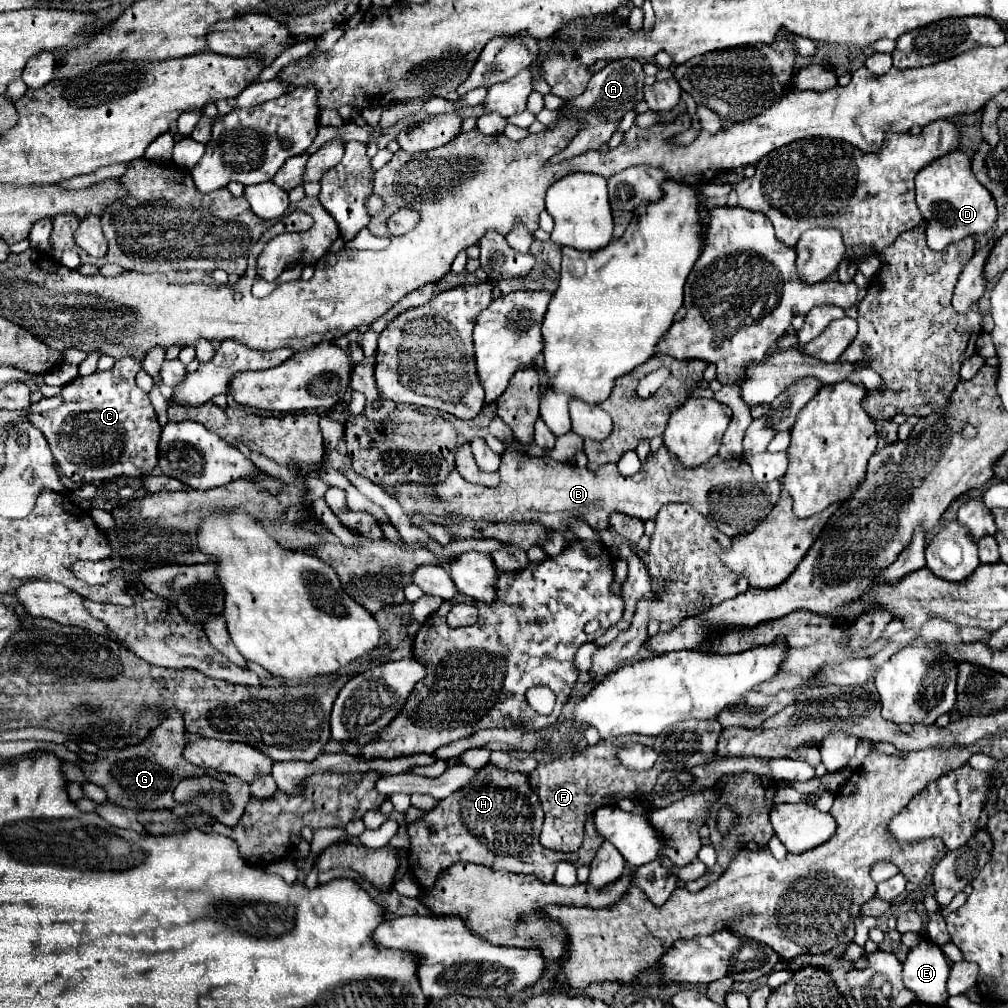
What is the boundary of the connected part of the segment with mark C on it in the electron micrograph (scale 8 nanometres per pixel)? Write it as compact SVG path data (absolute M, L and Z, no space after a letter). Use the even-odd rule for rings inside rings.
M119 359L109 371L77 377L57 397L41 397L27 407L27 419L45 435L55 463L75 483L107 481L121 475L147 475L157 467L161 425L149 395L135 385L141 361Z

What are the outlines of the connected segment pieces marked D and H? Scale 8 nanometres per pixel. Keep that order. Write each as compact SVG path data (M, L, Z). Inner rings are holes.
M961 149L951 151L941 159L935 159L933 163L929 163L929 167L923 167L915 177L915 187L917 187L917 205L923 213L923 219L927 221L925 229L927 245L933 251L943 251L949 243L961 241L969 235L987 233L997 221L995 199L975 179L971 171L971 161Z
M487 765L469 781L469 785L441 799L433 811L425 813L421 821L407 827L411 837L409 869L423 889L435 887L435 879L439 877L439 873L443 873L445 869L459 861L481 863L485 867L505 869L511 873L535 875L545 883L553 881L555 867L563 859L575 863L575 867L591 863L593 855L603 843L601 835L593 831L593 819L589 819L587 825L589 851L583 847L577 849L575 853L545 851L545 847L541 847L539 843L543 811L537 793L533 791L527 775L507 773L509 771L501 771L493 765ZM427 827L435 827L435 833L431 833Z

